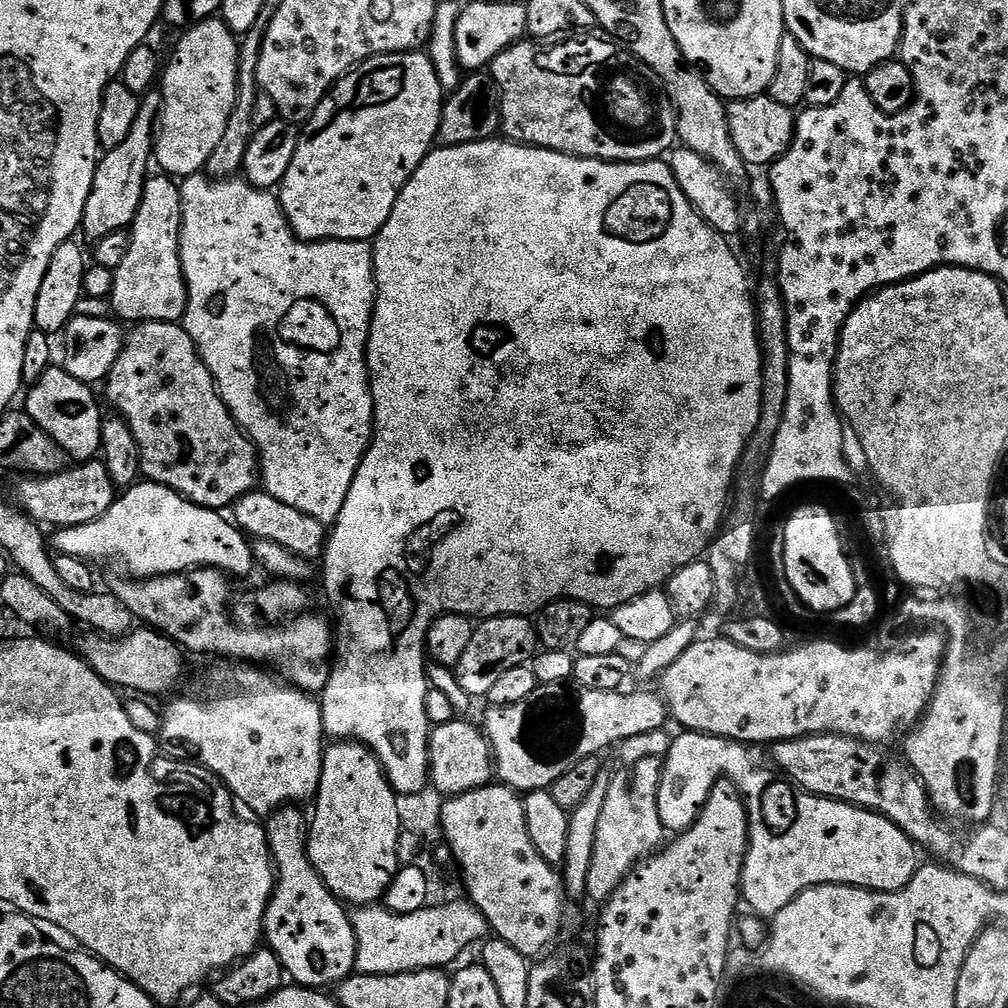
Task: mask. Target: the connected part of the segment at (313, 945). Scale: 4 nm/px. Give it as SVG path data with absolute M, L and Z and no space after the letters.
M285 804L283 808L276 809L266 820L268 834L268 849L272 851L272 862L276 869L276 888L268 903L268 909L264 915L264 936L267 947L282 962L285 973L292 976L297 985L302 988L327 989L335 986L341 980L351 976L356 971L356 935L352 929L352 918L349 909L322 882L318 870L308 857L308 829L309 817L304 816L305 809L295 804Z

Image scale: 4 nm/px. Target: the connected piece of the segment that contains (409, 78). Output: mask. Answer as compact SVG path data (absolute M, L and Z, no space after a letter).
M427 51L387 52L381 56L371 56L370 59L356 65L332 85L332 89L322 98L322 102L314 110L314 114L303 125L302 135L298 142L298 150L294 150L294 162L290 162L290 170L282 178L278 186L278 206L286 214L288 225L294 230L299 240L366 240L371 241L390 218L394 210L394 202L398 202L398 194L406 186L408 179L415 174L418 166L427 158L437 143L440 135L440 119L446 99L442 86L439 85L438 74Z

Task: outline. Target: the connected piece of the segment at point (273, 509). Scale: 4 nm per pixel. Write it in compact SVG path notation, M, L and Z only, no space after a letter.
M263 490L246 493L231 505L230 516L236 527L252 540L278 542L278 546L286 546L286 550L313 562L323 557L324 547L328 545L329 529L318 522L318 518L310 518L310 514L294 510L294 506L286 506L286 502L278 502L278 498Z

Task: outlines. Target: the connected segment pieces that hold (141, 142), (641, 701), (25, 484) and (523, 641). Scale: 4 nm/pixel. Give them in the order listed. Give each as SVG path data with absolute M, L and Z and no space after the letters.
M153 90L143 97L138 118L134 118L134 127L122 146L107 149L96 166L94 182L90 186L90 198L86 198L86 210L80 223L83 235L88 235L92 242L114 234L114 230L131 229L132 220L138 214L142 202L144 184L150 177L148 163L154 160L158 117L162 111L162 97Z
M541 684L530 694L530 698L518 702L509 708L489 707L488 717L482 721L482 727L492 746L494 772L499 783L515 788L521 794L537 790L551 789L552 783L570 766L582 762L582 758L603 753L603 748L615 749L626 738L638 734L650 734L650 730L661 730L665 727L666 705L663 695L652 692L607 692L606 690L586 690L586 686L564 684Z
M99 459L77 463L60 473L59 476L24 478L20 484L19 507L23 508L37 524L59 530L73 528L94 522L110 510L116 501L118 489L113 484L106 466Z
M489 616L475 625L470 646L454 669L458 682L473 698L487 697L494 681L506 670L529 663L537 655L536 625L527 616Z

